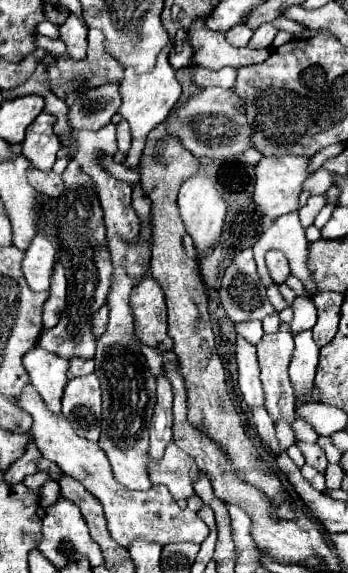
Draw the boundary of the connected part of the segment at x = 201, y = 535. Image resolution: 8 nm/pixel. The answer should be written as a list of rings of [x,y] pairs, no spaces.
[[[27,383],[23,388],[23,393],[19,399],[19,407],[25,409],[33,417],[33,437],[37,443],[37,449],[45,459],[55,461],[61,471],[75,481],[79,481],[91,495],[95,495],[101,505],[105,507],[105,517],[107,517],[107,527],[111,537],[123,545],[129,547],[133,541],[143,539],[151,541],[157,545],[169,545],[169,543],[181,543],[181,541],[191,541],[191,543],[203,543],[209,535],[207,525],[199,519],[197,513],[189,511],[187,507],[181,509],[177,501],[173,501],[169,489],[165,485],[153,485],[147,491],[131,491],[125,489],[123,485],[117,483],[113,477],[113,469],[109,465],[109,459],[105,457],[103,449],[97,443],[87,441],[85,437],[79,437],[69,421],[63,417],[57,417],[49,413],[47,405],[41,401],[39,393],[31,383]]]

